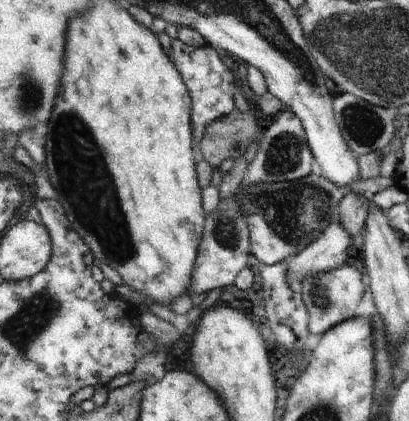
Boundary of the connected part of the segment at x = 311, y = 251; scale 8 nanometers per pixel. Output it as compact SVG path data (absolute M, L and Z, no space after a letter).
M340 222L328 225L322 236L309 244L288 266L288 282L295 288L301 287L304 278L318 276L342 266L348 258L348 248L354 244L350 232Z

